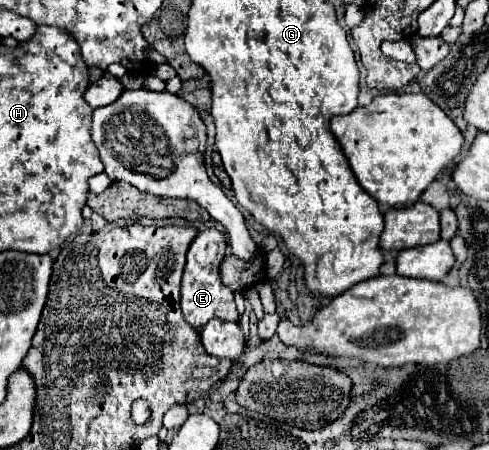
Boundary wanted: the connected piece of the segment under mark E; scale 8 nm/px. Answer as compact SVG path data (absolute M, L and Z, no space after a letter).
M205 229L193 239L187 251L187 265L185 265L185 273L181 281L181 309L183 309L185 321L197 331L209 319L215 319L215 317L223 321L233 321L233 323L239 321L239 313L233 301L233 291L223 285L221 273L219 273L219 265L225 257L225 249L227 249L225 233L217 229Z

